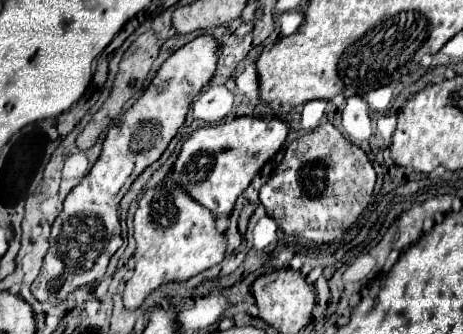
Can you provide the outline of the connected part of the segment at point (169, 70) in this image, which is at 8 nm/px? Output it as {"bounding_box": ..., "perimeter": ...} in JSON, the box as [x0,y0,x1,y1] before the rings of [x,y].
{"bounding_box":[31,35,219,303],"perimeter":[[[211,35],[197,37],[177,49],[161,65],[141,99],[137,99],[123,113],[119,125],[109,129],[97,163],[85,175],[85,179],[71,189],[63,203],[61,215],[51,225],[49,251],[43,259],[37,279],[31,285],[31,293],[33,297],[37,297],[37,301],[59,303],[67,299],[71,291],[87,283],[99,281],[105,275],[109,259],[121,247],[121,229],[117,213],[119,201],[127,193],[129,185],[139,177],[139,173],[161,157],[169,141],[185,123],[185,115],[191,107],[193,97],[215,75],[217,49],[219,43]]]}

